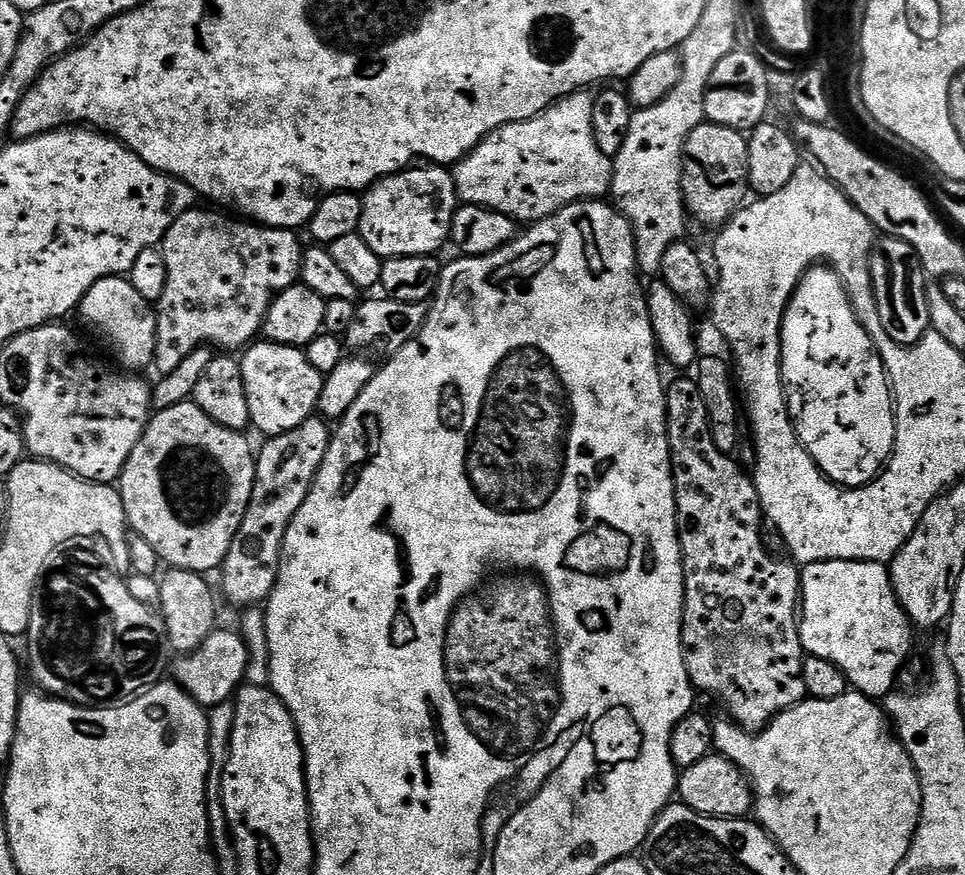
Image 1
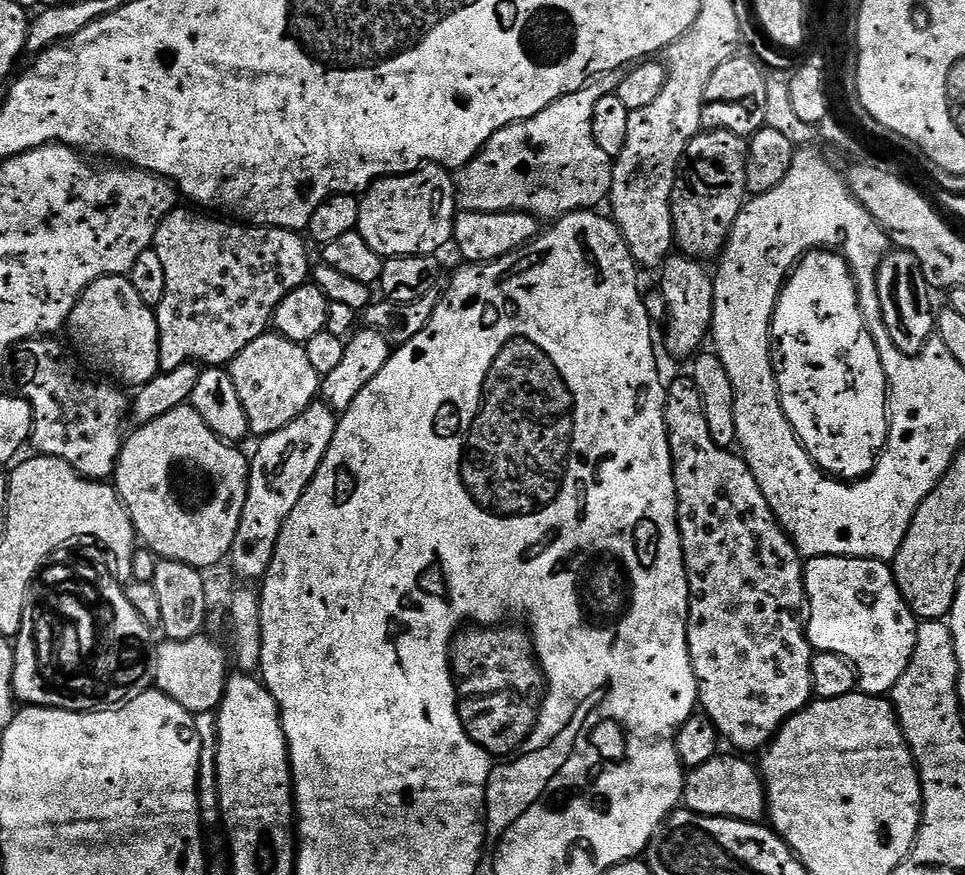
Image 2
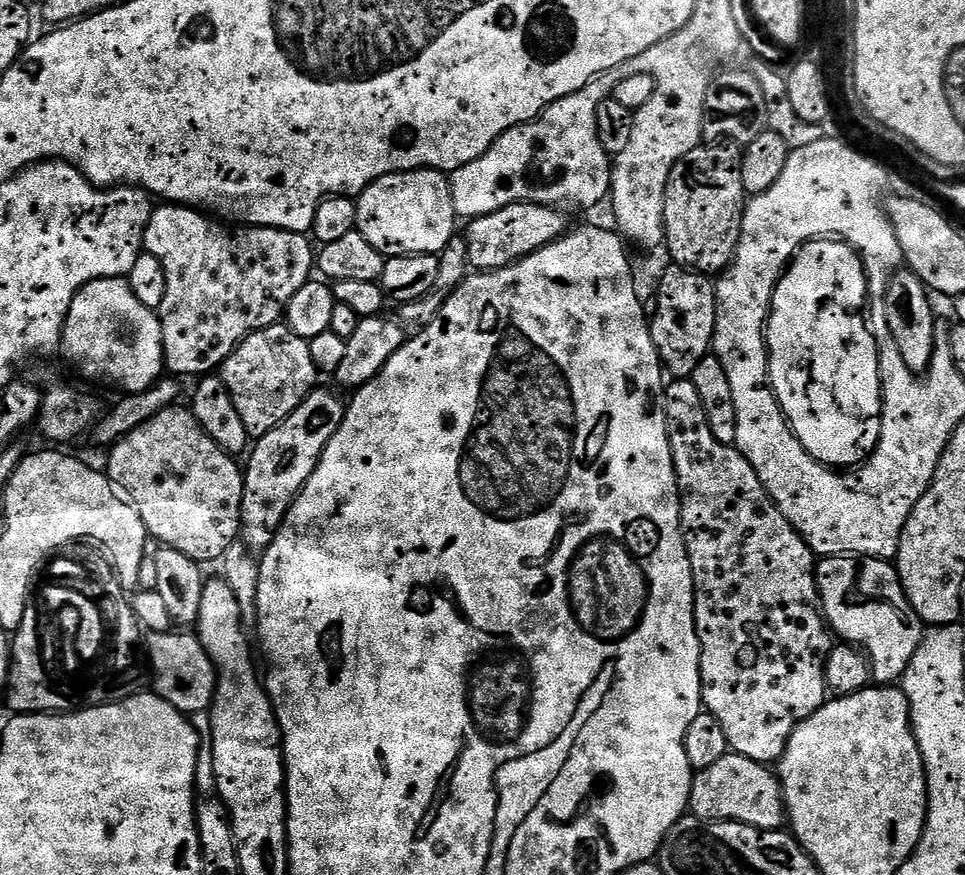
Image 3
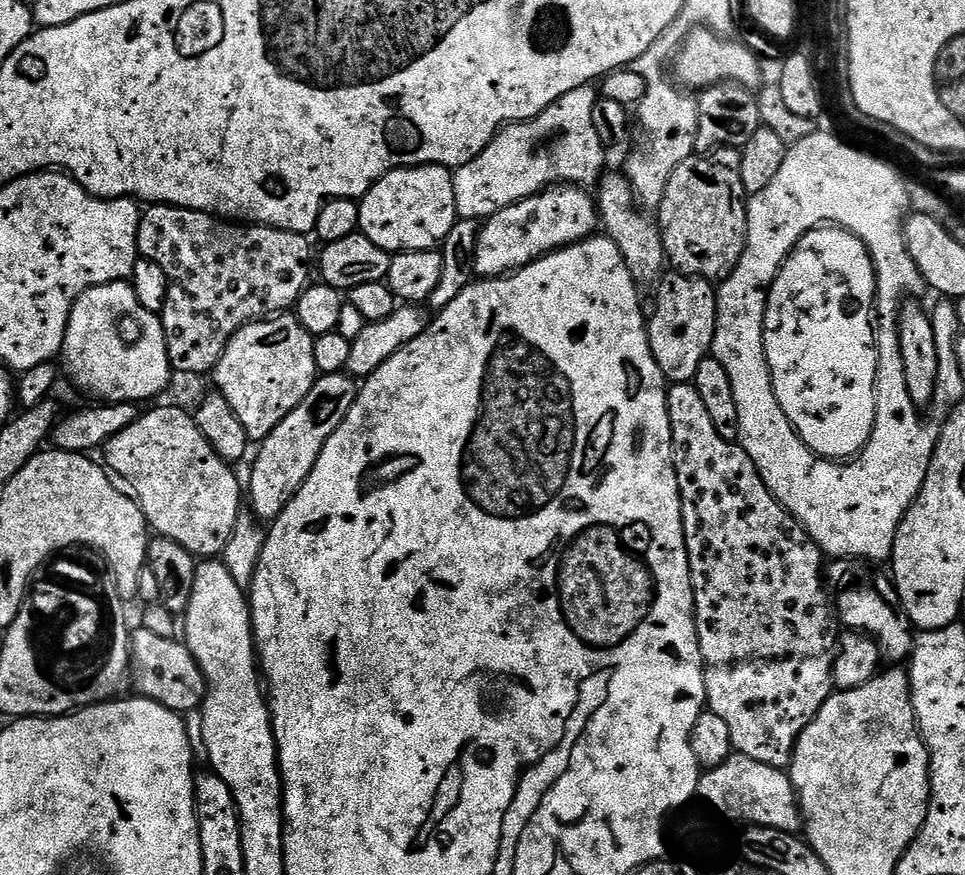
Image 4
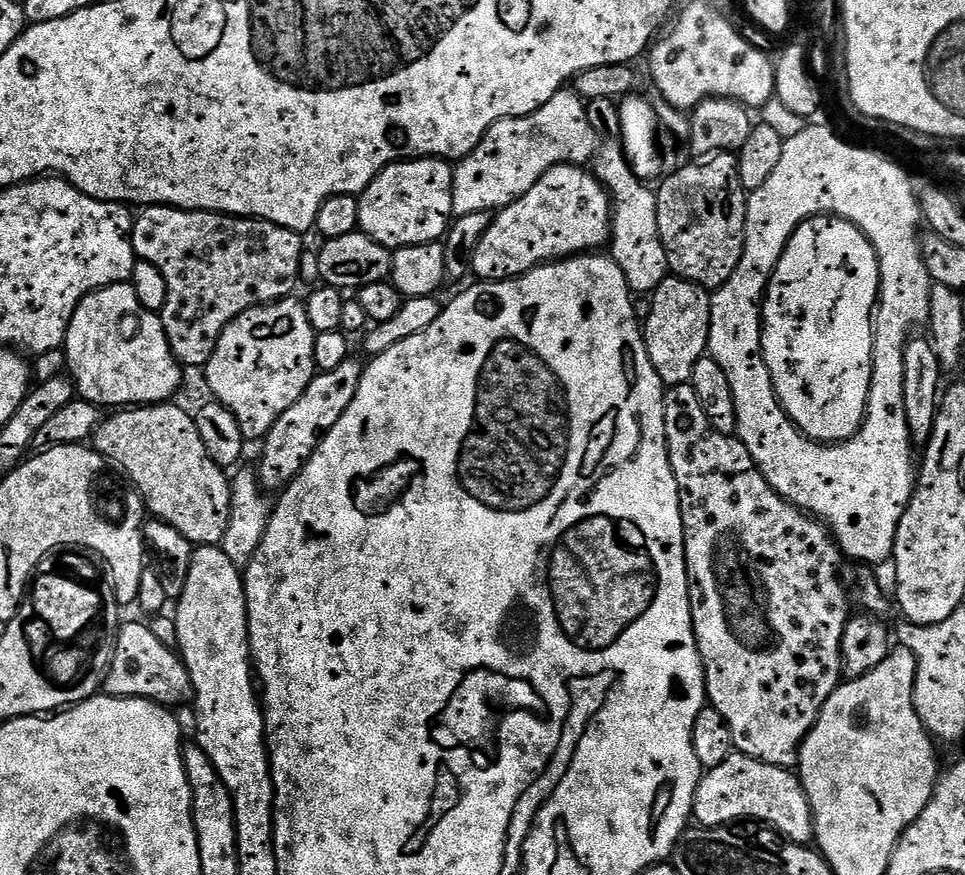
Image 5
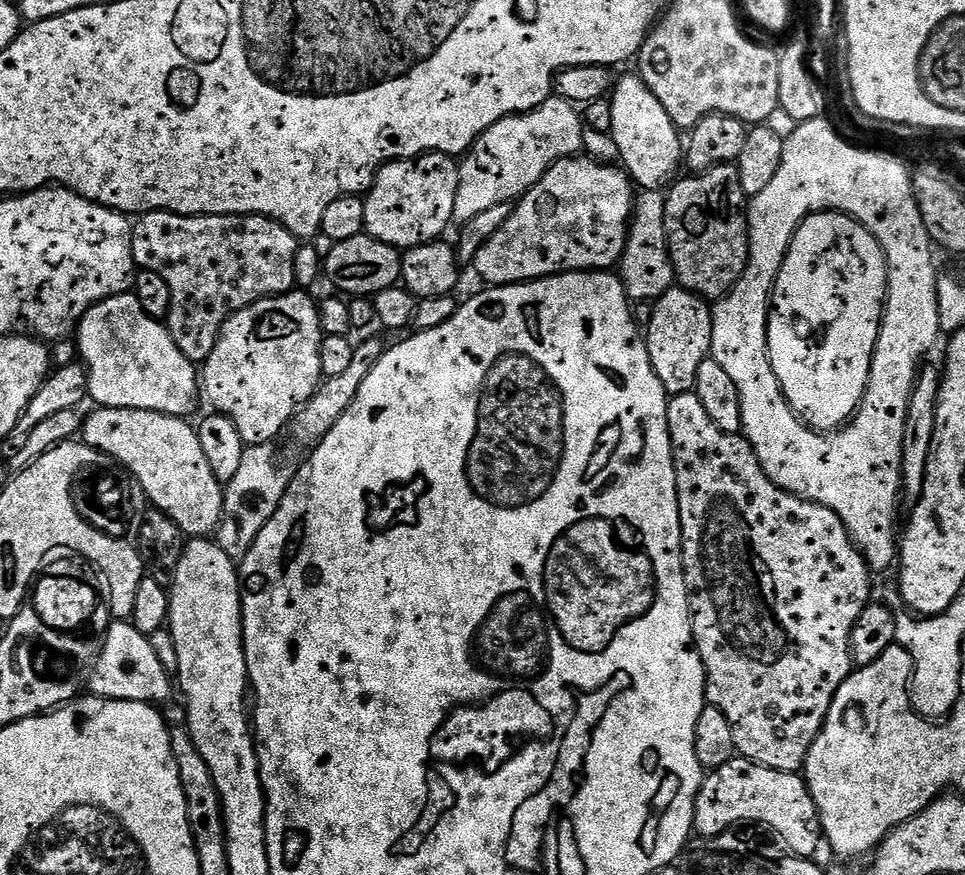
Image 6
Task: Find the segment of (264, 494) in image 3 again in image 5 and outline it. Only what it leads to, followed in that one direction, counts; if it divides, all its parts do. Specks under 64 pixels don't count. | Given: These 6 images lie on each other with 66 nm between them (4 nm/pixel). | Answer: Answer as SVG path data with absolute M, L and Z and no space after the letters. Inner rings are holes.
M356 358L342 362L342 366L335 370L313 376L302 398L298 398L298 402L294 402L294 406L290 406L290 410L286 410L286 414L282 414L278 422L274 422L274 426L262 441L264 453L260 456L258 479L265 489L283 490L299 472L304 471L305 464L316 452L316 447L320 445L324 435L336 425L342 414L346 414L346 406L354 402L354 394L358 394L358 386L363 376L364 368Z

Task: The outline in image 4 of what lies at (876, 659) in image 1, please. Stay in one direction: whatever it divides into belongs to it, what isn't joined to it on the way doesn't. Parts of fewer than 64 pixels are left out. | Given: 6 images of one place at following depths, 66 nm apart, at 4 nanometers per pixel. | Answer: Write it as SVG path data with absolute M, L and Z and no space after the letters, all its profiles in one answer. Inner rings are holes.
M836 558L826 568L826 584L834 597L834 612L845 629L871 636L888 662L904 662L912 655L914 625L904 612L895 583L875 572L873 565L859 558Z

